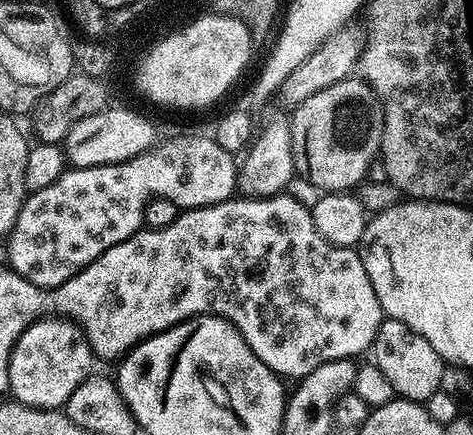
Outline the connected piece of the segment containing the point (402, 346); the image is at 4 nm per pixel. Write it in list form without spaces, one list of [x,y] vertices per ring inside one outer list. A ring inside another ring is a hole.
[[[385,319],[375,336],[374,353],[373,364],[381,367],[381,372],[393,386],[396,398],[426,403],[429,395],[440,392],[445,362],[441,359],[441,355],[437,355],[437,351],[433,351],[429,339],[421,339],[421,335],[405,327],[405,323]]]

